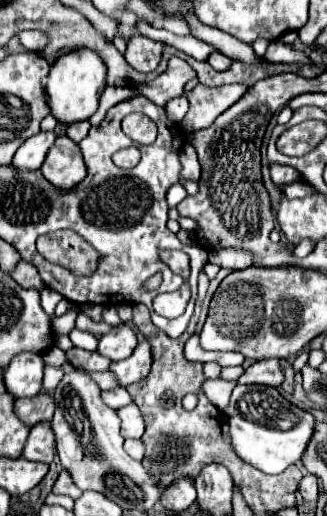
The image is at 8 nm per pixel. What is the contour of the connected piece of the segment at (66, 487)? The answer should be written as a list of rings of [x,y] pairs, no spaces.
[[[61,472],[59,474],[59,478],[57,478],[57,482],[55,482],[55,486],[53,486],[53,494],[67,494],[67,496],[71,496],[73,500],[77,500],[83,492],[73,484],[73,480],[71,480],[71,476],[69,476],[69,472]]]

